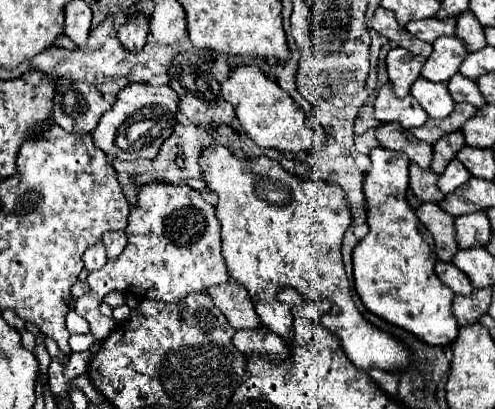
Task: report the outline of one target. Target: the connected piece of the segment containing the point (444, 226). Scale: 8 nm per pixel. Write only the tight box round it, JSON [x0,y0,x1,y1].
[416,203,458,261]

